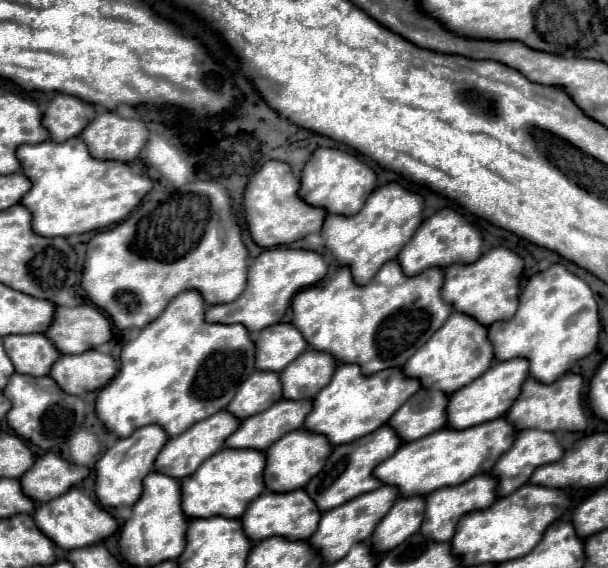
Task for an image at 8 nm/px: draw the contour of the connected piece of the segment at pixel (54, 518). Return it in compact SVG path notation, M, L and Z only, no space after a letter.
M73 487L69 493L53 499L53 501L47 501L47 503L41 503L35 513L33 513L33 519L37 523L37 527L55 541L55 545L61 549L61 551L69 551L69 549L83 549L85 545L95 545L111 535L117 533L119 529L119 523L117 519L103 511L89 495L85 495L81 489Z

